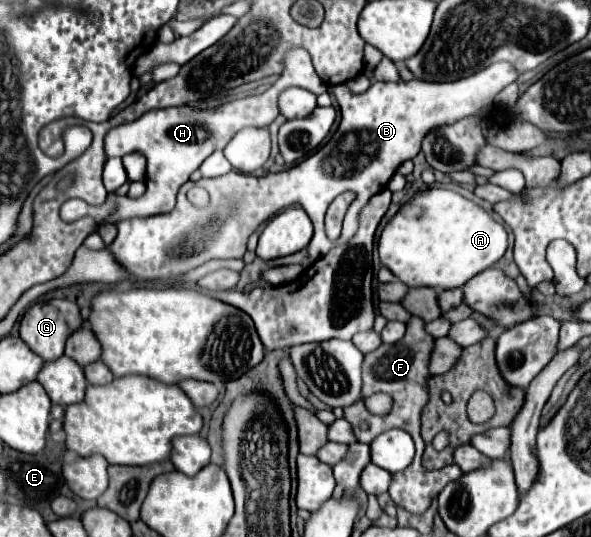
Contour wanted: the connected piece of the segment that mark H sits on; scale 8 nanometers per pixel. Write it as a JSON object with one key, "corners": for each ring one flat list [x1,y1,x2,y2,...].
{"corners":[[291,49,285,55,285,69,275,85,271,85,263,95,253,95,245,99,229,101,217,109,191,109,191,107,169,107,157,109,141,115,137,121,117,125,105,135,105,153,107,159,123,157,125,153,141,151,147,157,147,175,145,185,147,191,137,199,119,201,117,195,109,195,103,205,93,207,81,199,69,199,61,207,63,221,75,221,85,215,93,217,99,225,101,223,119,223,133,217,151,217,169,213,175,207,175,197,179,187,189,181,189,175,199,169,199,165,217,149,223,149,229,139,241,131,243,127,267,127,279,115,277,109,277,93,287,87,301,87,315,93,316,96,327,91,323,79,315,73,311,65,311,57,303,49]]}

